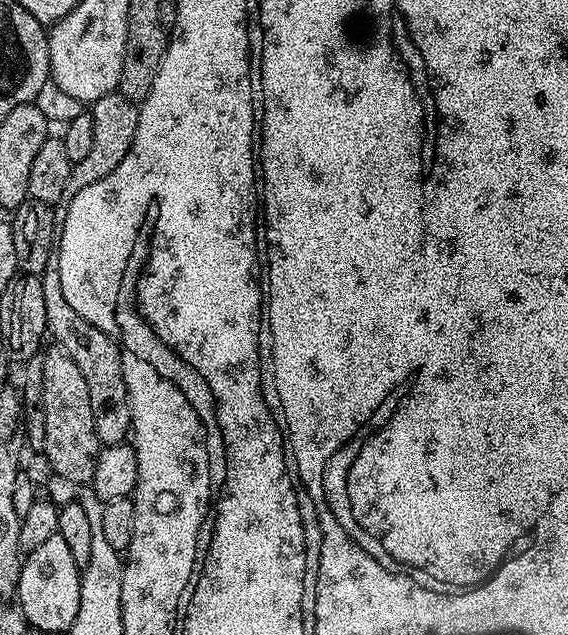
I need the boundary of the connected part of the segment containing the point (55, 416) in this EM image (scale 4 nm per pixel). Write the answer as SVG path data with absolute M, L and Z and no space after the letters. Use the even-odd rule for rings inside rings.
M52 346L46 352L42 356L44 456L55 475L88 486L94 478L94 466L98 466L98 454L102 447L94 430L94 410L90 410L90 394L86 390L82 370L74 366L74 358L67 356L59 346Z

